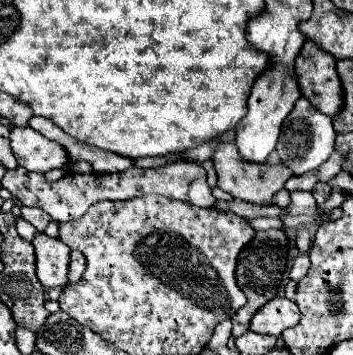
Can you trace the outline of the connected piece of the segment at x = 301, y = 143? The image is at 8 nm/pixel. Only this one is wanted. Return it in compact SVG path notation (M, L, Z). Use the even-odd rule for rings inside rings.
M301 96L295 102L295 108L291 110L291 114L283 122L281 136L279 136L279 142L277 142L277 154L279 154L281 162L287 168L293 170L295 176L301 176L309 170L317 170L335 152L335 138L337 138L337 132L333 130L331 118L317 112L309 104L309 100L305 100Z

